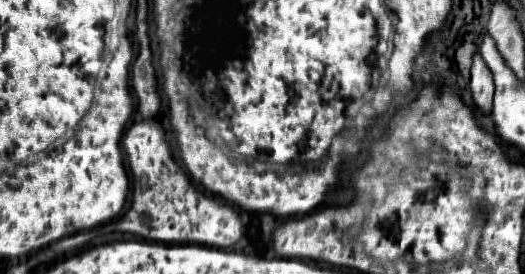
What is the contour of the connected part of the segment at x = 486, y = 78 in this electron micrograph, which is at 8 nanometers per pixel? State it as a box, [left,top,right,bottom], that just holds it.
[471,53,493,113]

